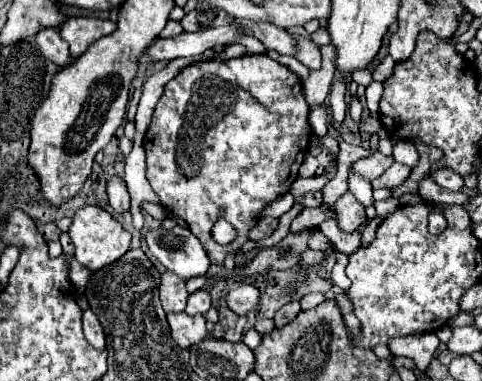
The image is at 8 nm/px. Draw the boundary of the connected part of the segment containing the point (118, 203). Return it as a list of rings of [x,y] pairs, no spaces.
[[[112,177],[108,181],[108,201],[112,205],[112,209],[120,215],[128,213],[130,211],[130,195],[128,195],[128,189],[124,185],[122,179],[118,177]]]

